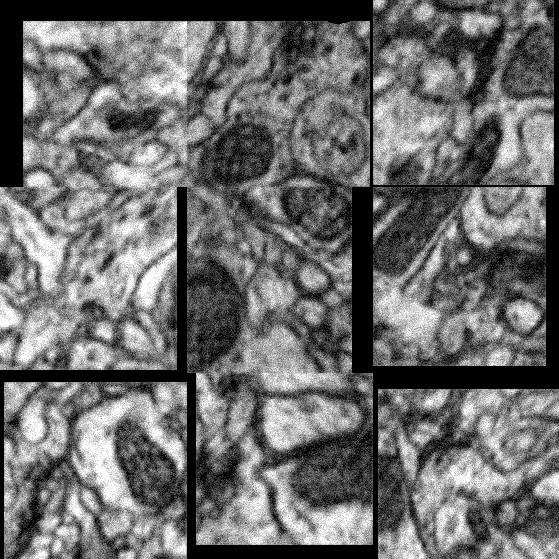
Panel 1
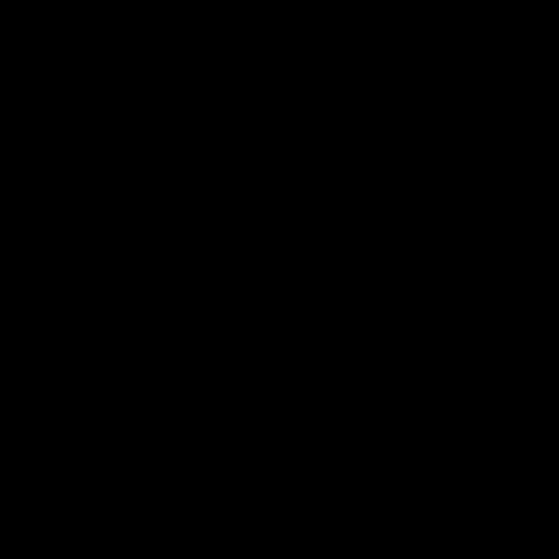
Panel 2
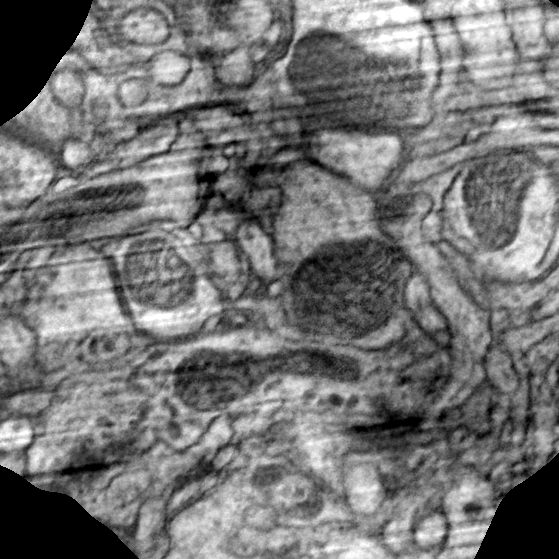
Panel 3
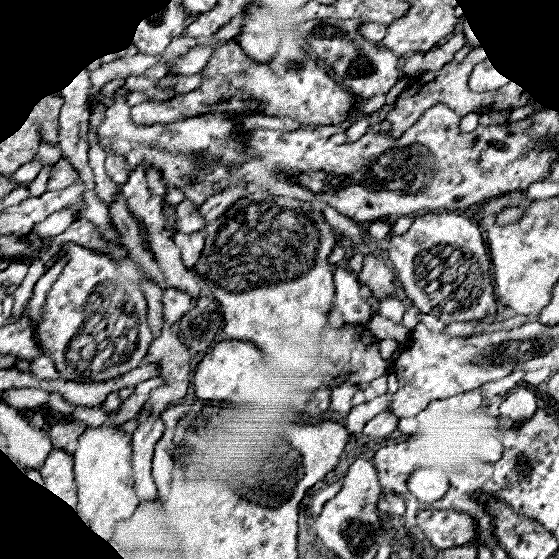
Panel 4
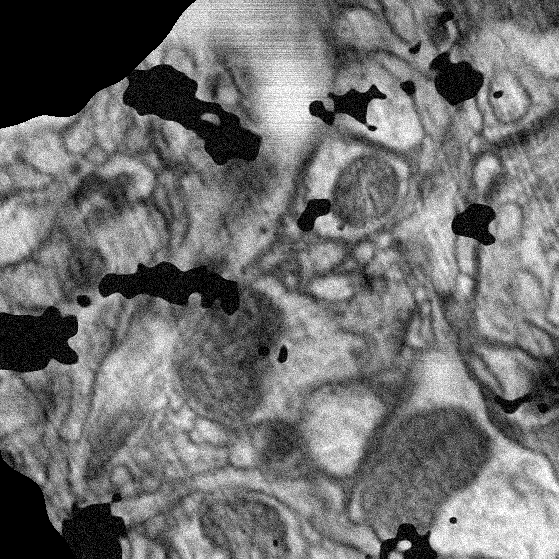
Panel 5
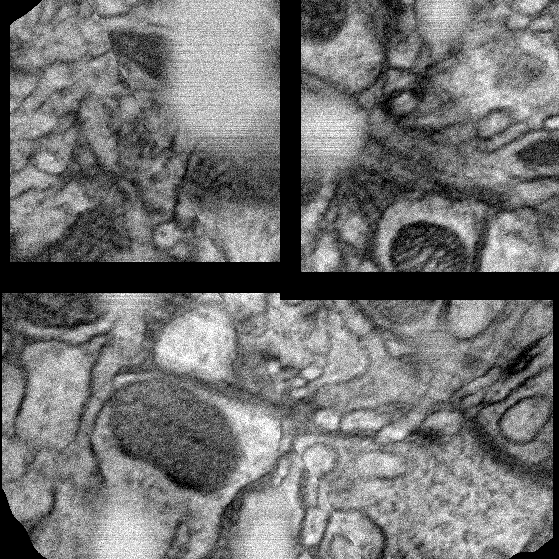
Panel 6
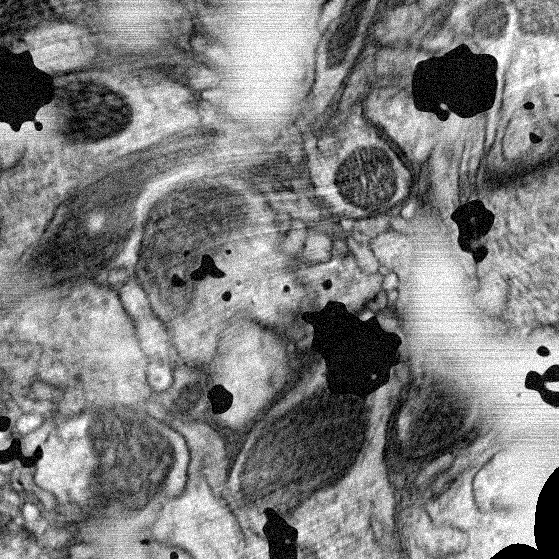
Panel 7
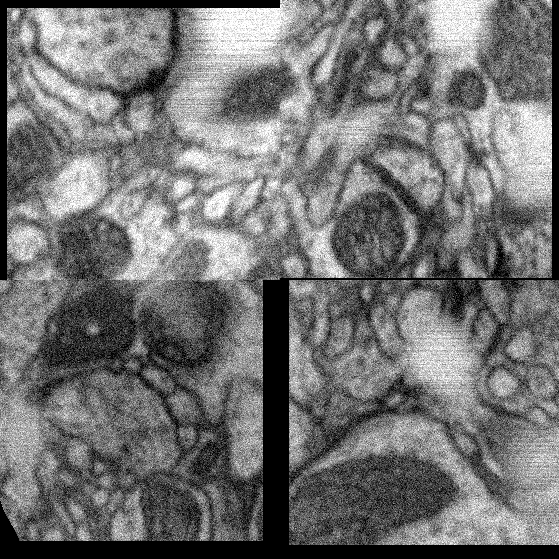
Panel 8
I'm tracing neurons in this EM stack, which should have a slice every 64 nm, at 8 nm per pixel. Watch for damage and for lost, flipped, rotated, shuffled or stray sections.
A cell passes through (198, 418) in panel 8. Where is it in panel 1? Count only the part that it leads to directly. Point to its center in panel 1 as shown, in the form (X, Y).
(132, 337)

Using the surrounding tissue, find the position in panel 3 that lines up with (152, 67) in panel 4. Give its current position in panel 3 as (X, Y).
(472, 461)

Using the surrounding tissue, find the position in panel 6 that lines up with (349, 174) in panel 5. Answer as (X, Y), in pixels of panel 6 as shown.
(442, 236)

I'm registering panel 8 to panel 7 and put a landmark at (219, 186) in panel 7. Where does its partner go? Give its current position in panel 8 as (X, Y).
(203, 280)

